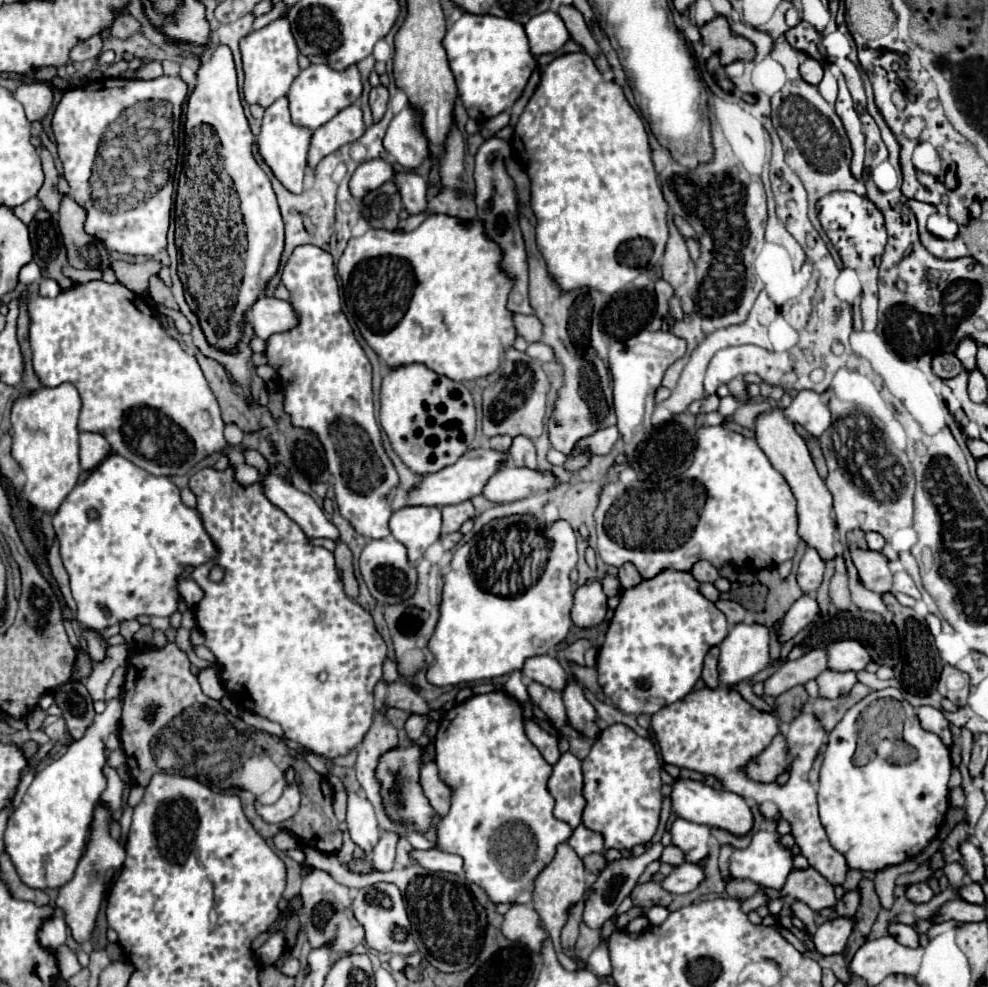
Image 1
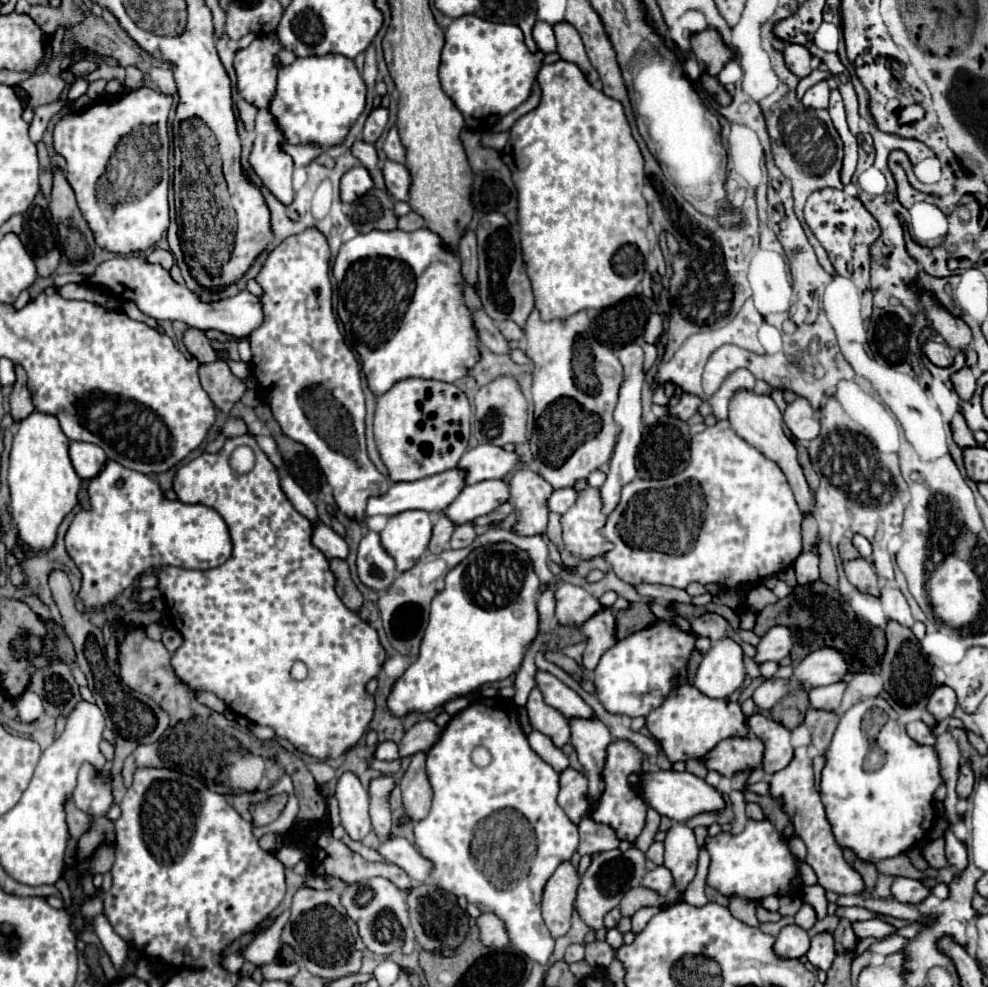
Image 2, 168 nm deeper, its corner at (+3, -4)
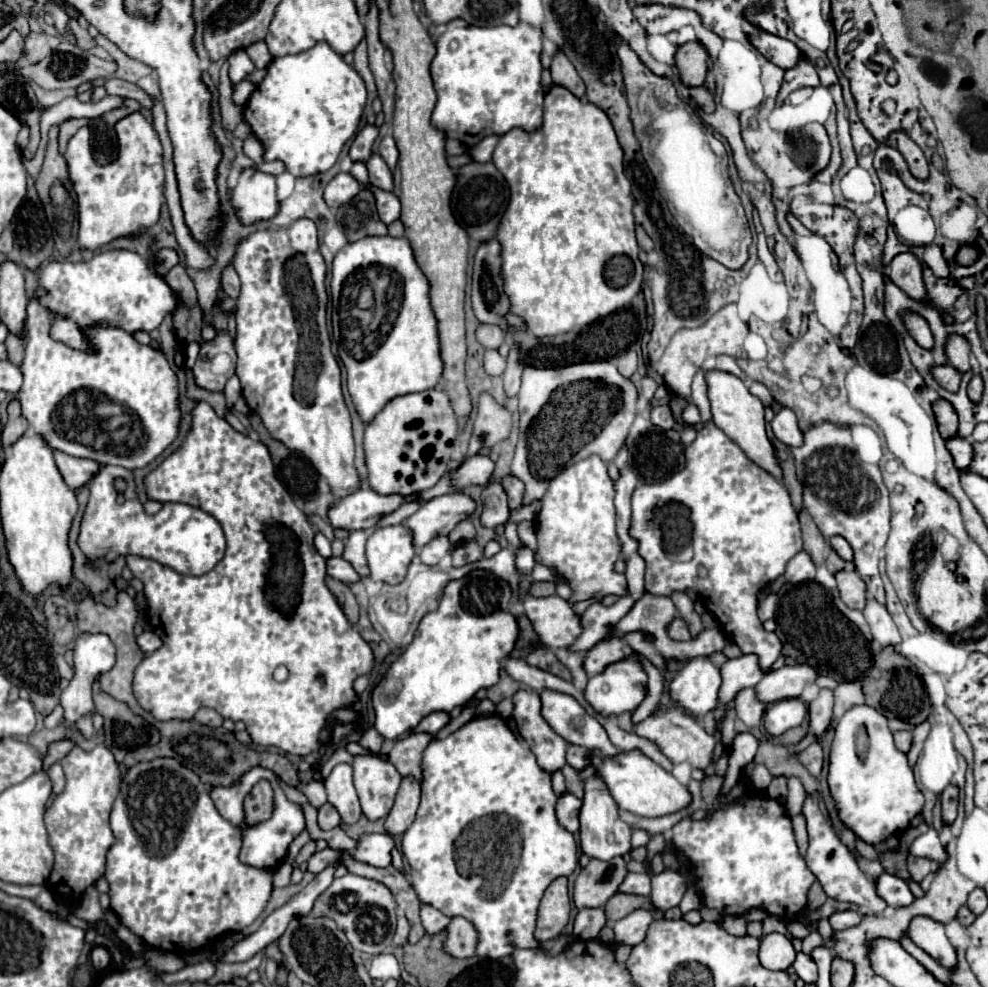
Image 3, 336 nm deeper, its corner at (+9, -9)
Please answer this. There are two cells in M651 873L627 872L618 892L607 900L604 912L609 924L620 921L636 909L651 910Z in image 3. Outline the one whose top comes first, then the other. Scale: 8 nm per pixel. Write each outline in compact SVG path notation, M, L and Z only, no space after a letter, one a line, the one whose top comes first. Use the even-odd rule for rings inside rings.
M627 872L624 881L619 885L618 892L632 895L650 896L651 873L630 873Z
M617 892L613 897L607 900L604 912L609 924L620 921L623 917L627 917L636 909L651 910L653 907L650 896L632 895L627 893Z

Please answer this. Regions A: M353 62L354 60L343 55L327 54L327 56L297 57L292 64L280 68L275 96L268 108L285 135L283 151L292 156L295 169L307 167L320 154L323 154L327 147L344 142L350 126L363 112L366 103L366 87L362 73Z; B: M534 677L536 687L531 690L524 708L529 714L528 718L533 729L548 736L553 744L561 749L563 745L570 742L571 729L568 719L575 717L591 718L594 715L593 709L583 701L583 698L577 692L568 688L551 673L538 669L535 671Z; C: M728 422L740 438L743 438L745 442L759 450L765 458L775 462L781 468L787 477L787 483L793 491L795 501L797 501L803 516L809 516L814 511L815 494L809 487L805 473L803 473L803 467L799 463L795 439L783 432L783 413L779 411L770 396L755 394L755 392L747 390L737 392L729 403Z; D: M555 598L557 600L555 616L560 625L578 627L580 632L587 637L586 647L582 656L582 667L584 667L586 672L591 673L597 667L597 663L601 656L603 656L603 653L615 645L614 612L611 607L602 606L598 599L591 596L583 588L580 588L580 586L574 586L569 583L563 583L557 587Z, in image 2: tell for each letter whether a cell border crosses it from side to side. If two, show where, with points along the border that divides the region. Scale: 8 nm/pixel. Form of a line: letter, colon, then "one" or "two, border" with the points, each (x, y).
A: two, border (286, 142), (296, 144), (314, 142), (324, 149)
B: two, border (536, 686), (541, 692), (543, 699), (558, 709), (567, 719)
C: one
D: two, border (602, 606), (600, 610), (577, 626)

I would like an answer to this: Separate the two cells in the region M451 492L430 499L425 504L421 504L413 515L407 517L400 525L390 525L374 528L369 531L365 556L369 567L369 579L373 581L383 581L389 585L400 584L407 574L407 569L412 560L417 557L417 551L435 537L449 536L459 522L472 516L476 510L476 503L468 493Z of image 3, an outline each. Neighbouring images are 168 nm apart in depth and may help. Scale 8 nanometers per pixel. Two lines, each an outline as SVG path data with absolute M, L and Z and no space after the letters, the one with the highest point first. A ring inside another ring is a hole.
M456 491L430 499L405 519L403 523L411 531L416 551L435 537L449 536L459 522L472 516L476 503L468 492Z
M404 523L369 531L366 546L365 556L370 571L368 578L389 585L400 584L412 560L417 557L411 531Z

